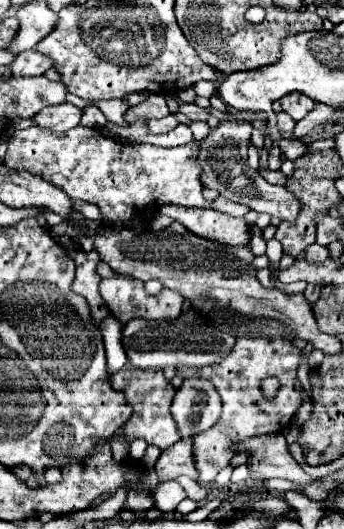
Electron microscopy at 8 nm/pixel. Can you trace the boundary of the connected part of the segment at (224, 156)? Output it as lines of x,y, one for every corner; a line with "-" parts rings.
232,113
230,121
222,121
218,127
210,129
210,137
200,141
200,151
196,157
196,163
200,163
200,167
202,167
200,181
206,189
216,189
222,197
226,197
234,203
242,203
258,213
268,213
272,217
292,221
292,219
296,219
298,209
300,209
298,199
294,199
294,195
290,191
286,191
284,187
270,185
268,181
264,181
260,177
260,173
256,169
250,169
246,163
252,129
254,127
250,121
238,119
234,113

